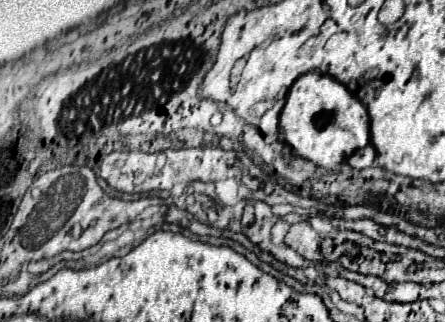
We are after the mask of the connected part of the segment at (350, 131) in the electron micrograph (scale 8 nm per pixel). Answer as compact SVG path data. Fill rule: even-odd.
M306 72L290 88L286 104L280 112L280 138L296 156L314 162L316 166L336 170L342 168L346 158L370 142L370 118L364 104L354 98L344 84L336 78Z

